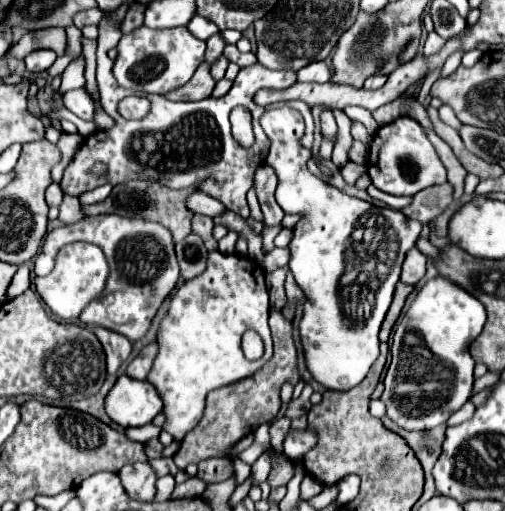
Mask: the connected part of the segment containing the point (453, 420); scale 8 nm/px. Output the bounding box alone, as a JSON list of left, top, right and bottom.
[447,398,476,426]

